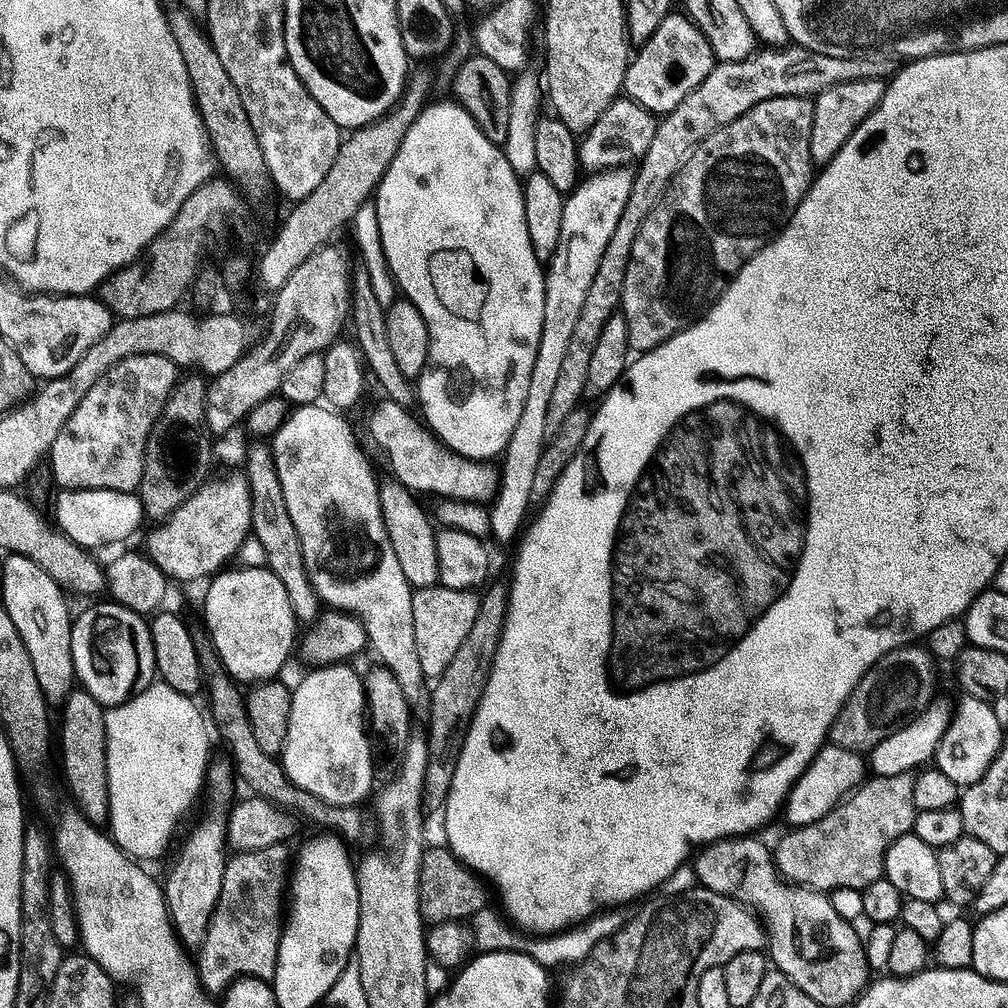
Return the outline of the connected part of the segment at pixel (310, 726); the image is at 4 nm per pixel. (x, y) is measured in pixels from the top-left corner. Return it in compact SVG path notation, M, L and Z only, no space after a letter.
M352 666L317 667L292 693L293 710L290 716L289 736L286 738L282 755L284 772L289 782L301 793L309 792L317 796L317 801L336 804L338 807L356 808L358 799L369 799L368 771L372 768L372 740L366 732L360 736L360 724L352 720L352 716L344 716L344 704L340 704L340 696L344 696L344 688L340 684L356 684L357 669Z

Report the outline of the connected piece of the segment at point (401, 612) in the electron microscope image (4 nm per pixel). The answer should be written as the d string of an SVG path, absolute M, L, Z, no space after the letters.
M301 544L308 577L315 588L317 599L334 612L345 613L357 618L366 632L367 643L379 658L379 663L394 672L400 681L406 698L412 706L418 706L427 699L428 682L419 661L414 631L415 591L406 578L398 554L387 549L380 560L380 567L374 569L364 580L346 580L339 576L319 572L312 568L312 556L308 556L308 544Z

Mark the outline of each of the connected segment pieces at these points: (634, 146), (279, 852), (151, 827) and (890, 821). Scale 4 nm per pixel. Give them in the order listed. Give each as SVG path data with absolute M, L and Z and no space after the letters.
M621 98L612 105L612 109L598 121L579 141L581 169L601 174L609 170L624 170L644 159L650 150L651 140L655 136L658 120L635 100Z
M276 844L269 849L241 852L227 861L222 894L204 939L204 947L199 949L200 960L198 958L196 964L200 981L211 995L223 995L234 982L246 977L260 979L266 983L275 981L280 940L284 937L286 927L286 893L290 888L290 860L288 864L286 849L288 848L284 844Z
M157 682L152 687L143 689L122 706L111 709L106 715L110 835L116 845L137 862L156 860L171 846L176 827L191 810L200 787L202 789L205 787L210 767L210 755L208 756L210 724L202 708L200 713L196 703L193 697L178 694L168 684Z
M876 776L875 778L869 779L859 790L853 792L844 803L838 805L826 818L822 818L818 822L814 822L805 828L797 828L789 831L790 834L781 842L780 849L778 847L775 849L775 864L785 881L791 882L791 880L793 880L791 883L799 886L801 889L812 888L814 891L823 892L825 894L834 893L838 891L839 888L857 888L863 890L870 887L874 882L885 879L884 860L888 857L888 850L892 847L892 843L909 835L909 833L915 829L917 815L916 804L913 800L913 781L911 779L903 776L891 776L890 778Z

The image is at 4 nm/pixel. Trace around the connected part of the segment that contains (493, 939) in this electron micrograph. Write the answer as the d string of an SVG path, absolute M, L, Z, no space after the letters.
M489 906L482 909L470 921L470 931L475 940L475 947L484 954L490 952L527 953L548 970L553 970L552 968L562 964L583 965L584 961L596 951L600 944L611 941L622 928L622 923L620 924L616 914L597 914L591 920L579 926L573 926L559 934L548 934L543 938L529 938L523 931L513 927L499 911L496 913L494 908Z

